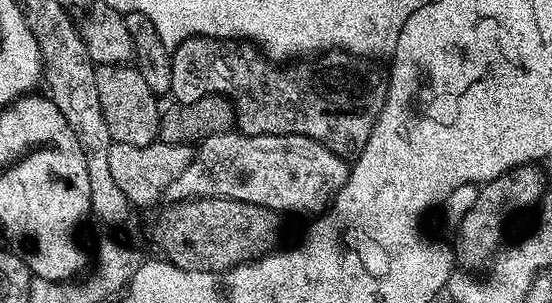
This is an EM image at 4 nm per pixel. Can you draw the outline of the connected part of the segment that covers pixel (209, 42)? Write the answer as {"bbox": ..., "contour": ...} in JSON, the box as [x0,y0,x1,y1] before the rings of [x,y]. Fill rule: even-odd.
{"bbox":[170,37,388,159],"contour":[[[191,37],[171,50],[171,54],[170,97],[175,104],[194,103],[209,95],[227,97],[236,108],[239,132],[248,137],[302,135],[314,139],[322,147],[345,159],[355,158],[366,147],[370,131],[374,131],[374,123],[388,94],[385,70],[380,70],[375,60],[356,57],[353,53],[343,51],[329,51],[311,59],[297,60],[295,63],[277,63],[250,41],[223,37]]]}

